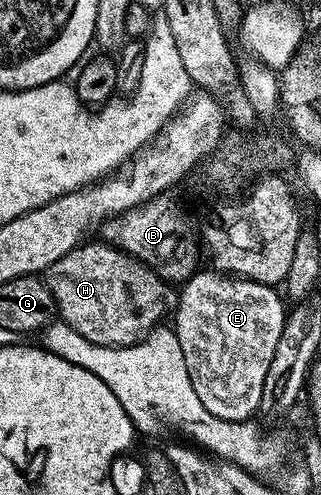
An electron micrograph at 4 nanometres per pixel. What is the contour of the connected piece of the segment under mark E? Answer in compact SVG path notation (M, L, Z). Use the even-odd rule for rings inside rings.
M219 271L211 272L197 272L196 276L191 277L183 288L179 290L178 304L174 314L174 322L176 321L174 332L178 343L182 343L182 355L186 355L186 371L190 371L190 379L194 383L194 391L198 391L198 399L202 399L202 407L206 407L206 411L210 411L210 415L214 415L223 421L243 421L248 423L255 418L252 416L257 416L260 413L262 395L266 391L266 375L270 375L270 363L274 363L274 355L278 351L278 343L284 338L284 323L286 320L286 309L284 313L284 305L286 306L286 301L281 294L281 298L276 294L279 292L271 285L245 281L242 277L225 275Z

